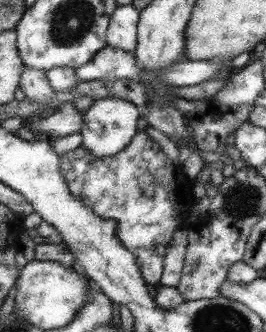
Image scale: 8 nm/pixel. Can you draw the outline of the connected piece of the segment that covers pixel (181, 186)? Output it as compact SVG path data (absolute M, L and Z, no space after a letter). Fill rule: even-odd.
M145 131L139 132L121 153L111 157L97 157L82 144L61 157L62 172L73 195L91 206L99 217L117 223L118 235L123 245L135 254L145 282L157 287L163 277L169 243L181 221L189 219L191 208L197 202L192 195L195 181Z

